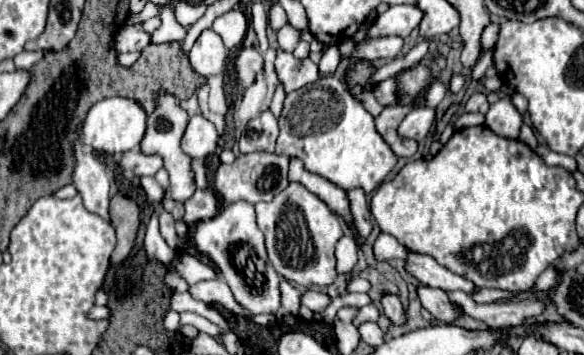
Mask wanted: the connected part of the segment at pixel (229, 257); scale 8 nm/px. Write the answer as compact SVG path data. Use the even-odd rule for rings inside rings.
M229 203L221 205L219 213L213 219L201 221L195 225L193 231L193 243L199 253L207 255L221 271L223 279L233 291L235 301L247 309L251 315L261 315L261 313L271 313L275 315L279 309L279 275L271 267L265 251L265 239L261 229L255 223L255 211L251 203ZM255 263L263 263L263 281L255 281ZM255 269L255 271L253 271Z

